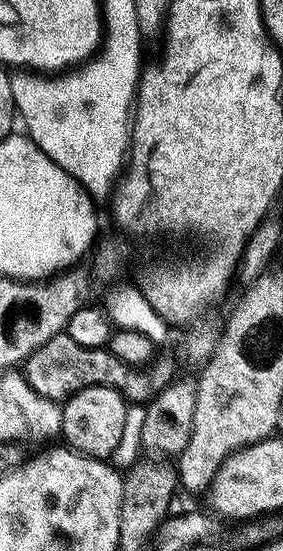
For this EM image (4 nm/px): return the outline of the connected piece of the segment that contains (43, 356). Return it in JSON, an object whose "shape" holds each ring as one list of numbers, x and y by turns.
{"shape":[[66,334,53,338,47,345,37,350,25,363,25,375,29,386,41,394,43,399,64,404,81,390,105,386,122,393,135,406,150,403,170,384,176,383,175,364,171,360,156,359,149,370,136,370,125,366,125,362,114,359,107,350,82,348]]}

